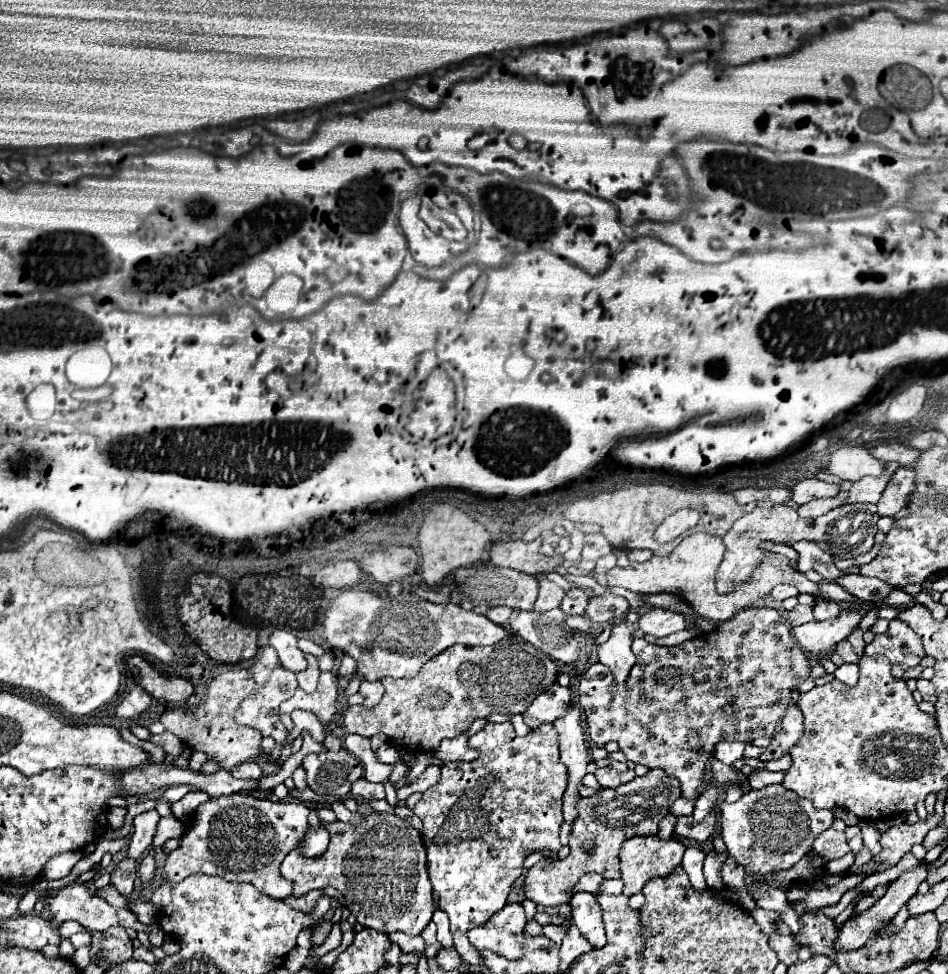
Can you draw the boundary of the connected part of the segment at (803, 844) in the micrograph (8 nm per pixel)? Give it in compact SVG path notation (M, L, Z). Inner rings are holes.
M781 784L765 786L743 794L737 802L721 802L721 836L733 856L749 874L767 876L797 864L813 846L813 840L831 828L831 810L817 810L807 798L793 794Z

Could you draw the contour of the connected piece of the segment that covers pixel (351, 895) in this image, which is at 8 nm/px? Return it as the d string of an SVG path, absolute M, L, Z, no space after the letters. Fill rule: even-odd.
M371 812L359 824L333 822L327 824L331 842L327 852L313 860L301 856L301 844L283 860L281 876L293 882L293 896L303 896L309 890L333 886L353 910L357 922L383 934L405 932L411 936L431 922L435 912L431 884L425 866L425 846L421 834L395 814Z

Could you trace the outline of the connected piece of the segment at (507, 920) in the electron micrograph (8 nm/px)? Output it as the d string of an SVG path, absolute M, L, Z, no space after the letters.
M509 902L485 926L477 926L469 930L467 936L477 950L489 948L505 958L521 958L525 924L527 918L523 906L517 902Z

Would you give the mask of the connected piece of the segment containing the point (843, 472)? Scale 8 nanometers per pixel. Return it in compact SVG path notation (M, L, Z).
M841 446L831 454L825 472L855 482L863 476L879 476L883 472L883 462L873 458L863 446Z

